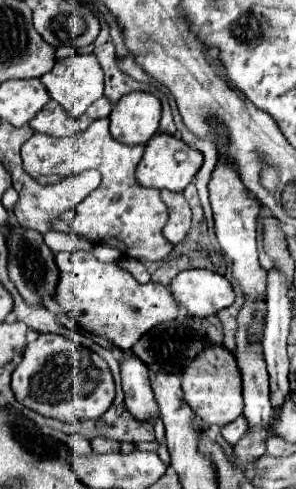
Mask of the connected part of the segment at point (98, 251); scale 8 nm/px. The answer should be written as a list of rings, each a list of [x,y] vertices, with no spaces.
[[[94,245],[92,247],[92,255],[98,259],[98,261],[116,261],[120,257],[120,253],[112,247],[106,247],[106,245]]]

